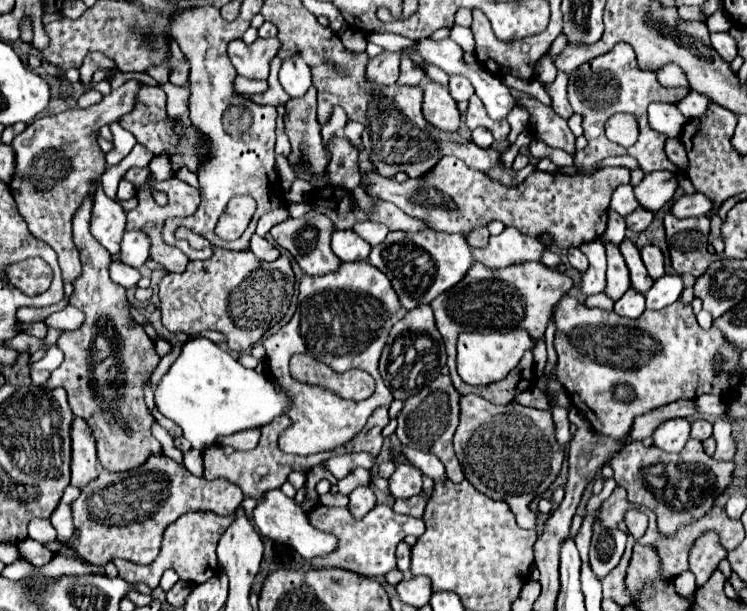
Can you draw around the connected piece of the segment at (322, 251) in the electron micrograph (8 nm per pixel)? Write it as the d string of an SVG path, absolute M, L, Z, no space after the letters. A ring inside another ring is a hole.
M311 210L311 212L303 214L301 218L291 218L289 216L285 222L275 224L269 234L273 236L273 240L281 248L289 250L295 256L297 264L301 266L301 270L305 274L321 276L321 274L335 272L335 268L341 264L341 260L337 256L333 256L333 250L331 250L331 244L329 244L331 242L331 232L333 232L333 222L325 214Z

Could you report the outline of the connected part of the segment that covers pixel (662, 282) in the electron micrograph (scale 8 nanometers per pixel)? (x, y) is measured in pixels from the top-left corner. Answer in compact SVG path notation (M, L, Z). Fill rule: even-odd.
M665 274L659 280L655 280L655 284L651 286L651 290L645 294L647 300L647 308L649 310L661 310L673 302L679 300L683 292L683 280L679 274Z

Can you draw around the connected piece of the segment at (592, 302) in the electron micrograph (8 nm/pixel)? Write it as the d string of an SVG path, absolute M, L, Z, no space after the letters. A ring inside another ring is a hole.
M605 292L601 294L595 294L595 296L589 296L585 300L585 306L589 308L607 308L607 310L613 310L613 300L609 296L605 296Z

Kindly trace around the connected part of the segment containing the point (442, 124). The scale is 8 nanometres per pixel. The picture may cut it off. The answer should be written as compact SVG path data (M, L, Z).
M427 80L423 84L423 116L429 124L445 132L457 132L461 112L445 86Z

